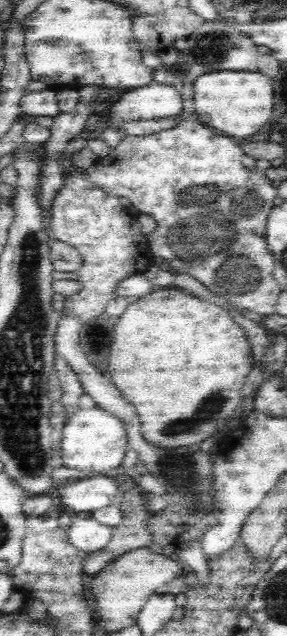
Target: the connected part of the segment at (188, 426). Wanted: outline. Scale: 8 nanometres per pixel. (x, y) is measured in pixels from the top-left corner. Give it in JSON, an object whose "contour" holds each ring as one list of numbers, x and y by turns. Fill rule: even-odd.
{"contour":[[173,286,158,288,154,292,139,298,134,304,130,304,128,310,124,312,124,316,118,320,118,324,113,326,113,332,114,340,112,340,112,350,110,350,110,358,108,358,110,378,112,378,114,386,120,390,120,394,136,408,136,412,138,412,138,416,142,420,142,434,152,444,170,446,170,448,199,445,206,438,212,436,214,432,222,429,230,419,230,416,240,410,243,402,242,388,244,388,246,376,248,376,248,372,252,368,252,362,254,362,252,347,246,334,242,332,240,325,236,324,234,319,228,314,228,311,222,309,222,307,208,304,208,302,204,302,200,298,194,298,194,296,190,296,188,292,180,290,180,288,174,288]]}

